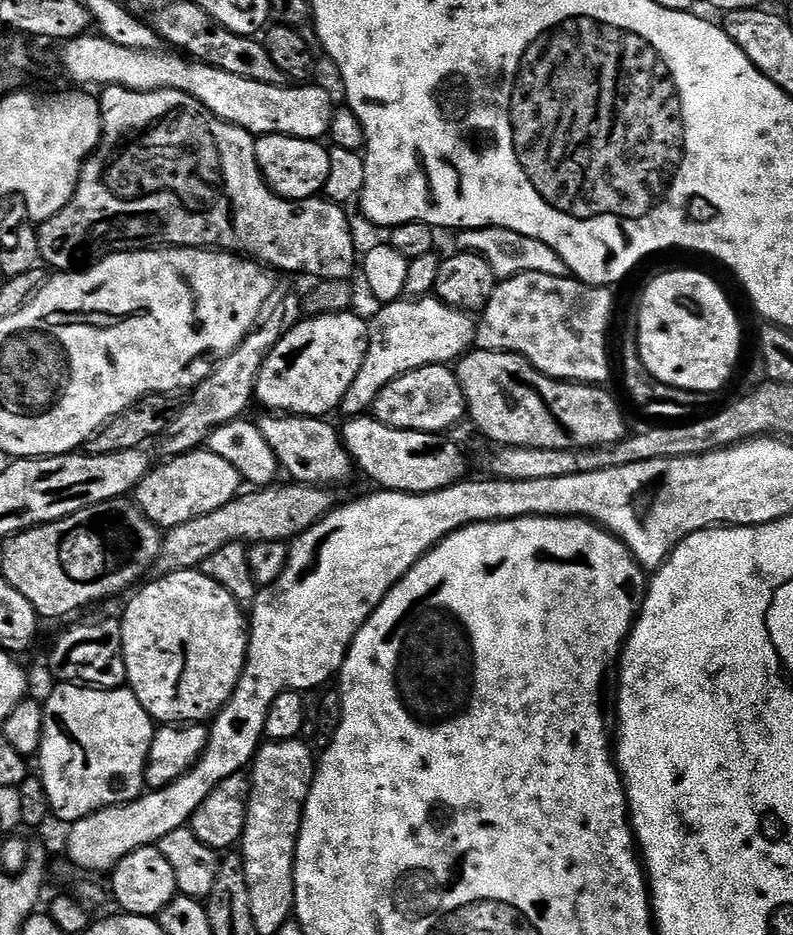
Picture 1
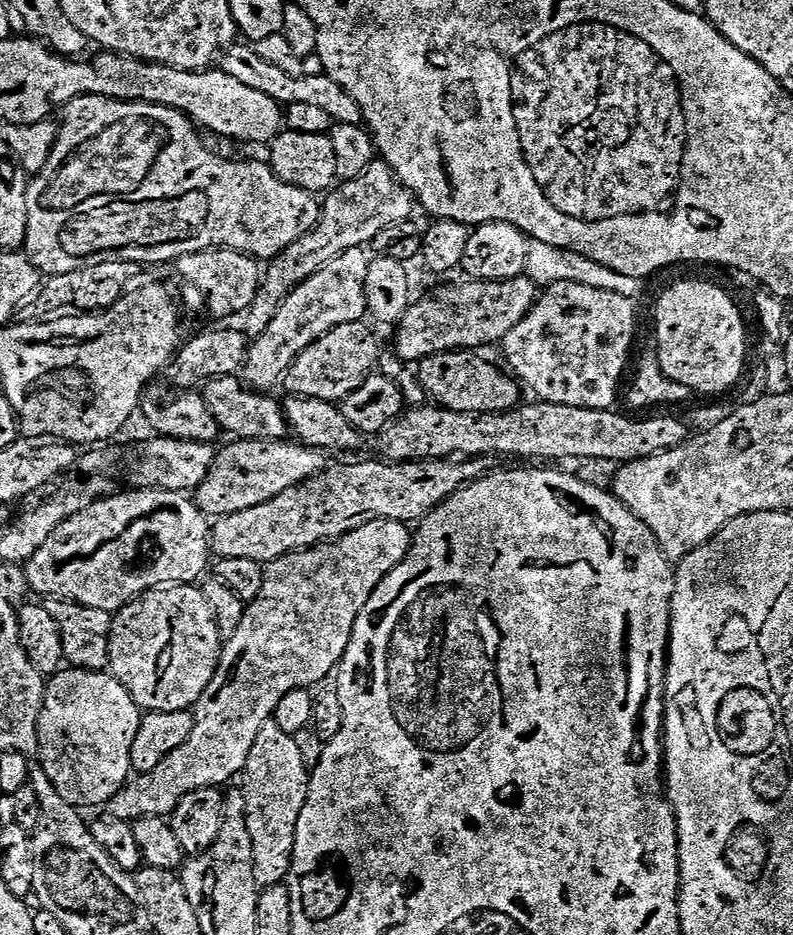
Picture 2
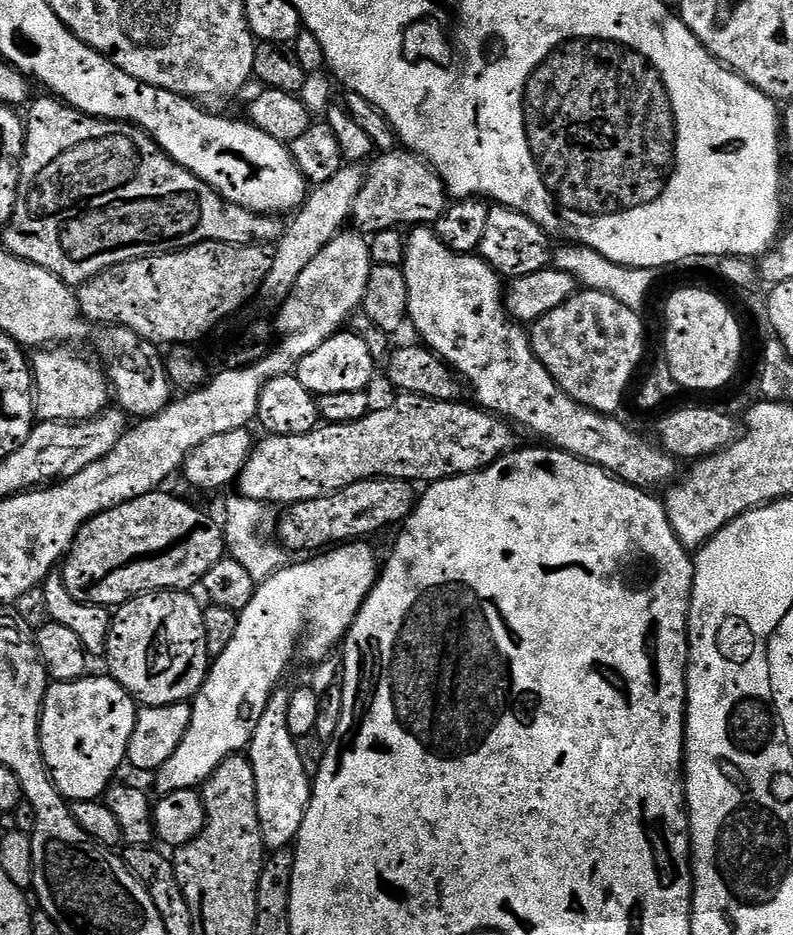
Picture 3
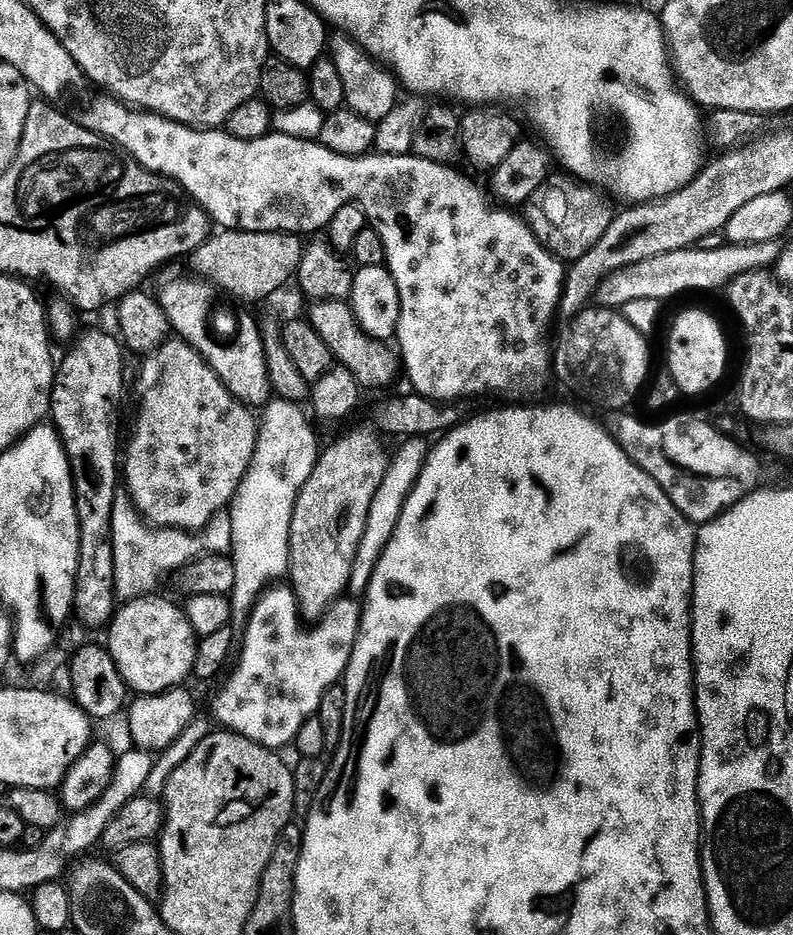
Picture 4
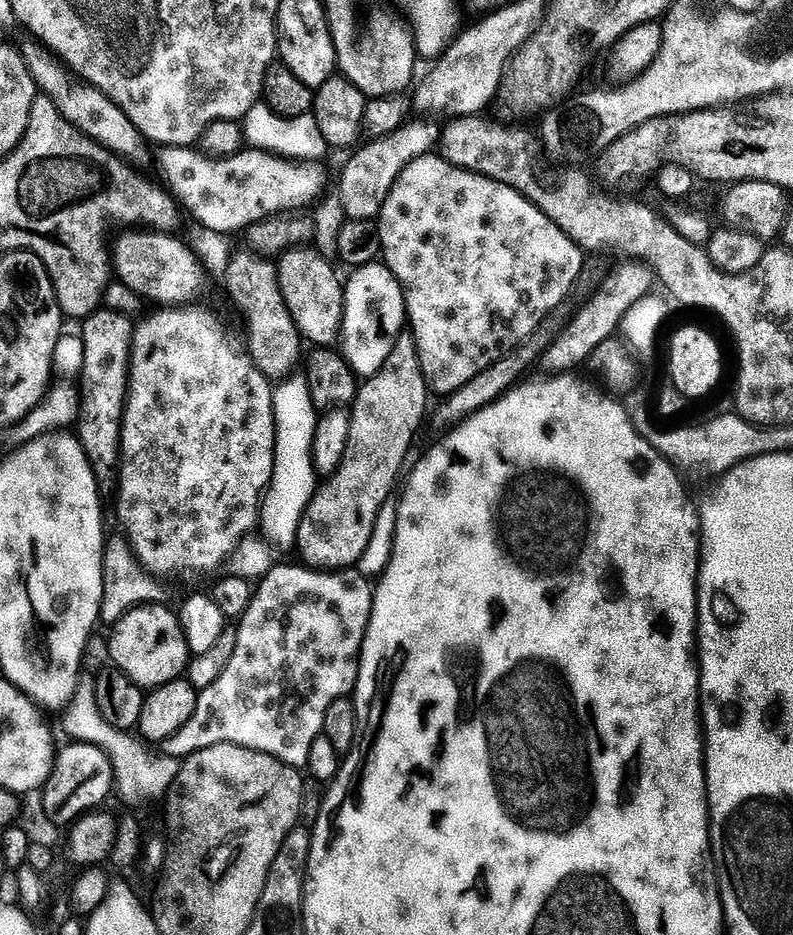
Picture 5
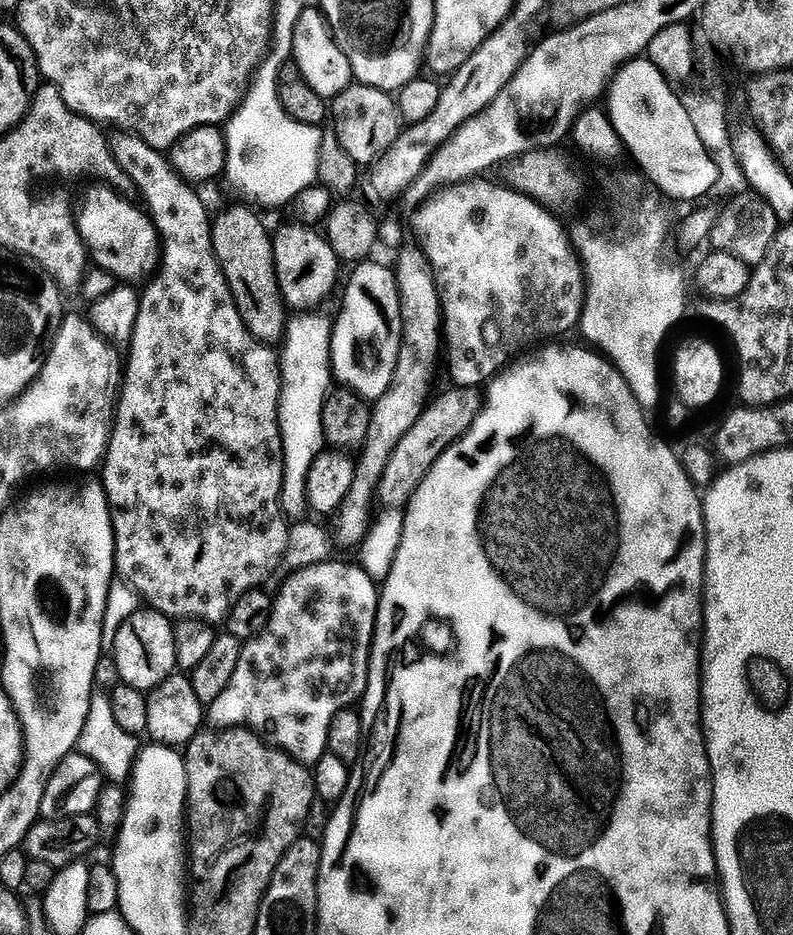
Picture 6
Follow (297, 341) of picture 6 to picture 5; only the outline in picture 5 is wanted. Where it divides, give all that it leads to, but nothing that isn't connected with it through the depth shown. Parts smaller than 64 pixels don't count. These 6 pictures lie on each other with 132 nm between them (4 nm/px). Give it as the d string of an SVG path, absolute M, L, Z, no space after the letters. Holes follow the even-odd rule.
M293 374L279 381L274 388L272 405L276 415L276 457L274 474L262 501L262 532L264 528L263 535L273 545L291 545L318 487L318 473L312 464L312 443L316 437L318 413L310 398L307 375Z

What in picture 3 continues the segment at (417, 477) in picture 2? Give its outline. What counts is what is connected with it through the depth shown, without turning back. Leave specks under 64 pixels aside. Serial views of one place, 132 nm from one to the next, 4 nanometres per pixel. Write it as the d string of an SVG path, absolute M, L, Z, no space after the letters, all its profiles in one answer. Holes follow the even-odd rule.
M377 478L375 480L363 480L354 482L337 492L331 492L328 496L320 496L317 500L302 500L291 509L288 516L288 525L284 528L284 536L296 548L304 548L311 542L312 536L320 544L327 541L340 540L336 542L346 542L351 538L368 538L371 532L376 532L379 528L384 528L387 524L399 525L408 519L414 507L414 495L412 496L413 485L407 480L385 480Z

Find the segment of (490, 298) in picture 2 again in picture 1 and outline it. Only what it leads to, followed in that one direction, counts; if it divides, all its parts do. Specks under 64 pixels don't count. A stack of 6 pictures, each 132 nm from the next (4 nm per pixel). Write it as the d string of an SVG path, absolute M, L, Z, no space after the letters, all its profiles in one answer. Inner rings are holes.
M429 294L419 298L401 298L390 304L377 307L377 312L368 320L368 353L364 359L362 370L358 370L358 378L350 382L350 390L346 390L346 398L342 398L338 412L341 417L351 418L363 416L371 409L378 394L390 382L410 371L431 364L451 365L459 361L473 347L476 339L476 320L467 311L444 304L435 295Z

